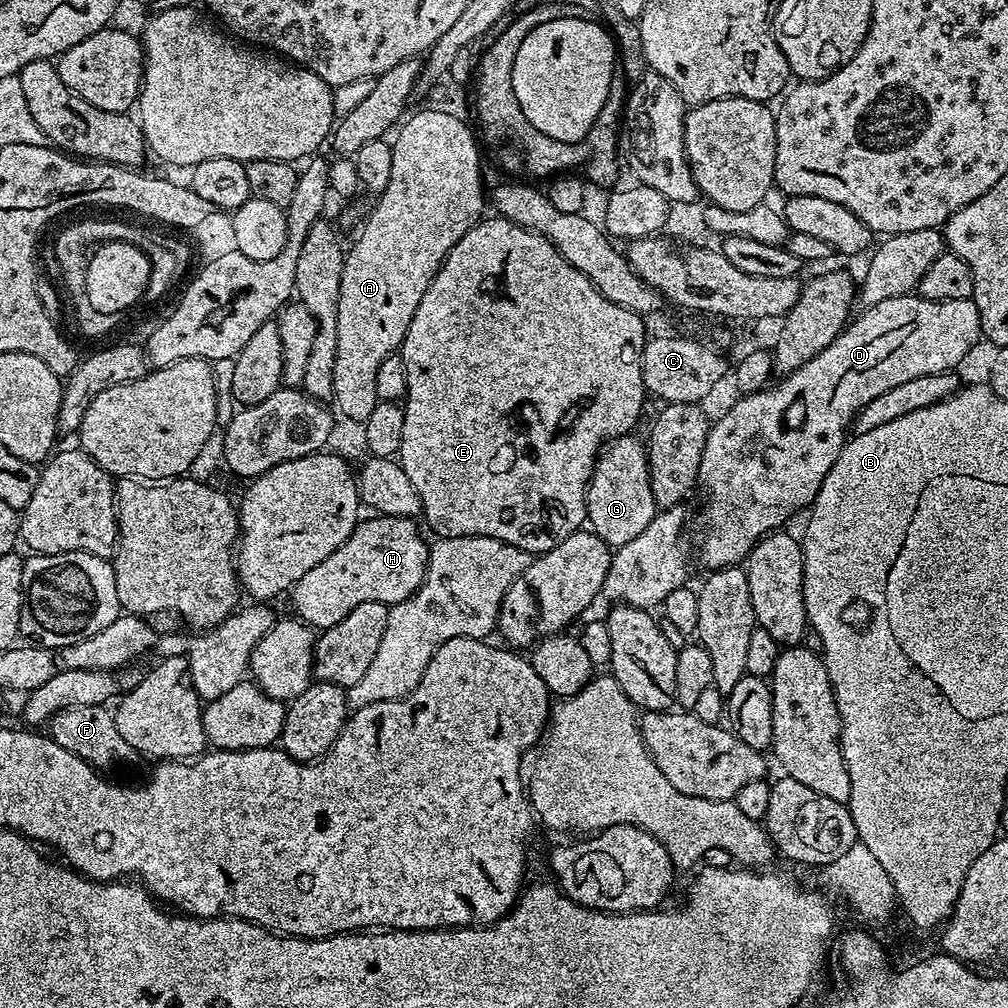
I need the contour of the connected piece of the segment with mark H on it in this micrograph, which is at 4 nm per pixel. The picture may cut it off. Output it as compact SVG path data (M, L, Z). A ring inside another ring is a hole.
M370 516L357 523L350 538L346 540L330 557L323 559L309 573L304 574L299 582L290 590L293 612L306 624L315 629L323 630L337 625L346 618L354 607L362 602L382 602L389 606L405 601L419 590L424 580L425 567L428 564L429 545L423 542L416 522L411 517L404 516Z

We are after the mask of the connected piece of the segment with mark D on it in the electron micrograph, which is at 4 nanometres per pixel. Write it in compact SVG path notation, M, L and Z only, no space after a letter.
M909 294L886 298L886 302L878 302L859 314L806 366L787 373L759 392L741 395L717 420L715 417L708 430L706 450L702 450L698 481L699 491L704 491L708 499L700 512L700 560L705 569L743 565L763 536L783 529L799 508L811 505L821 482L830 474L830 466L834 466L849 439L852 421L866 402L874 402L878 394L886 394L886 390L910 382L910 378L955 369L955 364L967 358L976 339L979 341L982 336L978 306L971 298L927 300L925 296Z

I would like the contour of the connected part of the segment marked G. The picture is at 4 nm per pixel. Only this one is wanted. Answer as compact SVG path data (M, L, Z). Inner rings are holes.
M620 436L601 451L592 481L588 483L587 523L591 531L602 537L613 550L633 541L646 530L658 511L654 494L650 494L648 453L645 445L641 441L639 444L634 436Z

